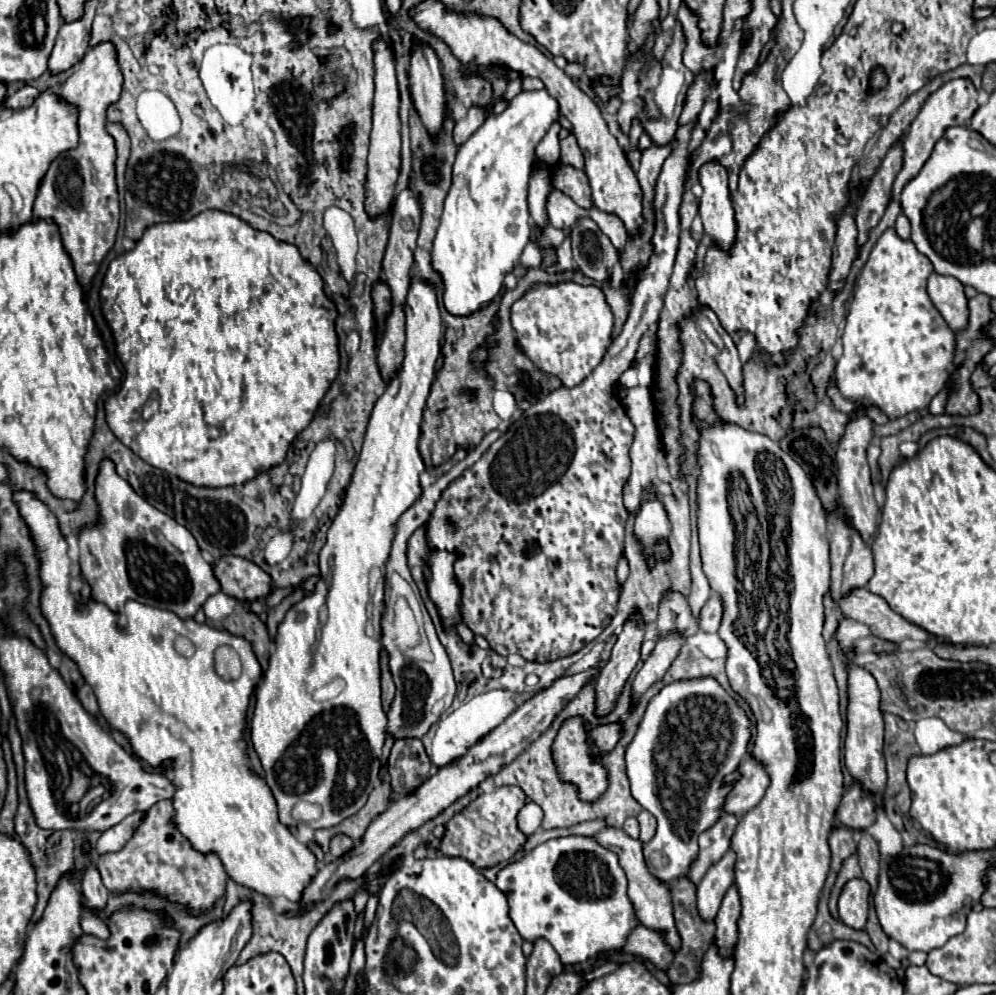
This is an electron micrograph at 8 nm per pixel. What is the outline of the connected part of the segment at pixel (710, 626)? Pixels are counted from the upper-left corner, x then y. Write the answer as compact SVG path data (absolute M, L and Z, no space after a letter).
M711 594L709 602L703 606L701 616L699 616L699 628L703 632L717 632L719 630L719 622L723 620L723 600L719 598L719 594Z

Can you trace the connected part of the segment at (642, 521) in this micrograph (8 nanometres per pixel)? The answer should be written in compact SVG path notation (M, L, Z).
M655 486L645 488L641 494L641 506L635 516L633 532L647 560L647 568L653 568L657 562L671 558L671 550L667 544L667 538L671 534L671 522L663 502L657 498Z

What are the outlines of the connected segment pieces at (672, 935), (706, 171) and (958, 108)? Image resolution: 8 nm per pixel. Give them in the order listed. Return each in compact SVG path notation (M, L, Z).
M605 828L605 830L599 830L599 834L593 834L593 838L607 850L615 852L617 858L619 858L619 866L625 870L627 874L627 896L631 898L633 906L635 906L635 914L639 918L639 922L647 928L653 928L653 930L665 930L665 938L667 938L667 944L673 946L675 950L679 950L681 946L681 938L677 934L677 928L675 928L675 920L673 920L673 908L671 908L671 896L669 896L669 886L661 884L657 878L653 878L647 870L647 866L643 864L643 846L639 840L633 840L629 838L621 828Z
M717 162L705 164L699 170L699 182L703 186L703 196L699 200L703 230L713 246L731 252L737 238L737 222L727 186L727 172Z
M957 78L957 80L951 80L951 82L943 84L935 94L931 94L927 98L927 102L923 104L919 116L913 120L913 124L911 124L905 140L903 140L903 170L897 174L897 178L893 182L893 190L891 190L893 200L901 194L903 186L911 178L915 178L915 174L919 174L919 170L923 168L923 164L931 156L931 150L935 148L935 142L939 142L939 138L947 132L947 128L965 126L973 118L977 108L979 108L977 90L971 84L971 80L965 80L965 78Z

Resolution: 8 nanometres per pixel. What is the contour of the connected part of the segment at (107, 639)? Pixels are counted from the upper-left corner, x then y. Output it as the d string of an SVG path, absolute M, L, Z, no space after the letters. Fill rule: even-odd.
M23 488L13 492L13 502L15 502L17 510L19 510L21 520L23 520L25 526L27 526L27 532L29 532L31 542L35 544L35 550L37 550L39 580L41 580L41 584L43 584L39 604L41 604L43 616L47 618L47 622L49 622L49 626L51 626L51 634L53 634L53 638L55 638L55 644L59 646L59 650L61 650L63 654L67 654L67 656L77 664L77 668L79 668L83 680L93 688L93 692L95 692L95 696L97 696L99 710L101 710L101 714L105 716L105 720L109 722L109 726L111 726L113 730L117 730L117 732L121 732L121 734L127 736L129 746L131 746L131 750L133 750L133 754L135 754L137 758L141 758L145 764L149 764L149 766L153 766L153 768L161 768L161 774L175 786L175 794L173 794L173 798L171 798L171 800L173 800L173 810L175 810L173 816L171 816L173 826L191 842L193 850L199 850L201 854L217 854L219 860L223 862L223 868L225 868L227 876L229 876L231 880L235 880L237 884L241 884L241 886L245 886L245 888L251 888L251 890L255 890L255 892L259 892L259 894L263 894L263 896L267 896L267 898L285 896L289 902L299 902L303 888L307 886L307 882L309 882L309 880L315 876L315 872L317 872L317 868L315 868L317 858L315 858L315 854L309 850L309 846L301 844L301 842L289 832L289 828L283 826L283 824L277 820L277 802L275 802L275 798L273 798L269 786L267 786L265 780L263 780L259 774L255 774L255 772L251 770L251 766L249 766L247 742L245 742L247 710L249 710L249 702L251 702L251 698L253 698L253 692L255 692L255 688L259 686L261 676L263 676L261 664L259 664L259 660L257 660L257 656L255 656L255 652L253 652L253 648L251 648L251 642L247 642L243 636L235 636L235 634L231 634L231 632L227 632L227 630L217 630L217 628L211 628L211 626L207 626L207 624L197 624L193 618L185 618L185 620L183 620L183 618L179 618L175 612L159 610L159 608L155 608L155 606L143 606L141 602L135 602L135 600L131 600L131 602L125 604L125 610L123 610L123 614L127 616L127 624L125 624L125 626L119 624L119 618L121 618L119 612L109 610L105 604L101 604L101 602L97 602L97 600L93 600L93 598L89 598L87 604L85 604L83 608L79 608L79 604L81 604L81 594L69 590L69 584L71 584L71 558L69 558L69 554L67 554L69 544L67 544L65 536L61 534L57 516L51 514L51 510L47 508L47 504L41 502L41 500L35 496L35 492L29 492L29 490L23 490ZM179 636L185 636L187 640L193 642L195 654L193 654L191 658L187 658L187 656L183 656L183 654L179 654L179 652L175 650L175 640L177 640ZM223 644L235 648L237 654L241 656L243 672L241 672L241 678L239 678L239 680L223 682L223 680L215 674L215 670L213 670L213 650L215 650L217 646L223 646Z

